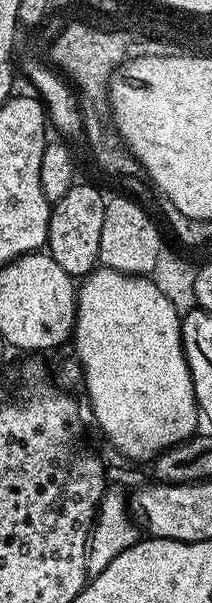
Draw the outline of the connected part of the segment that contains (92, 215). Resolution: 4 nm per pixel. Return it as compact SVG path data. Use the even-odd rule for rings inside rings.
M76 182L75 186L51 208L46 250L73 277L86 277L96 270L101 249L101 224L105 221L107 199L91 183Z

